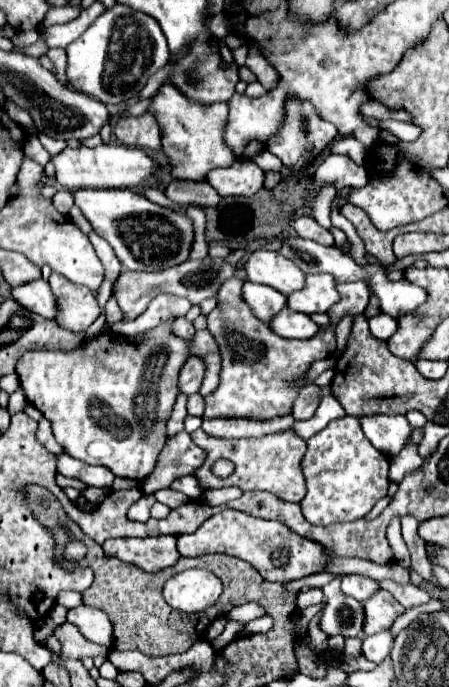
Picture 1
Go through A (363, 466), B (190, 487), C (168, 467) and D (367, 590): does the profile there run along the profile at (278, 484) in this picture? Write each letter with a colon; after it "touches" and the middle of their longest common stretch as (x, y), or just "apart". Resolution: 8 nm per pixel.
A: touches (302, 472)
B: touches (200, 481)
C: touches (199, 447)
D: apart

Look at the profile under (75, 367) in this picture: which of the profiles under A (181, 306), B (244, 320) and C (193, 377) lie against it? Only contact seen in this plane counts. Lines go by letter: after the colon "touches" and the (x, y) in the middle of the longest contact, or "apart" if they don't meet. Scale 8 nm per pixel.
A: touches (159, 325)
B: touches (221, 360)
C: touches (182, 367)

